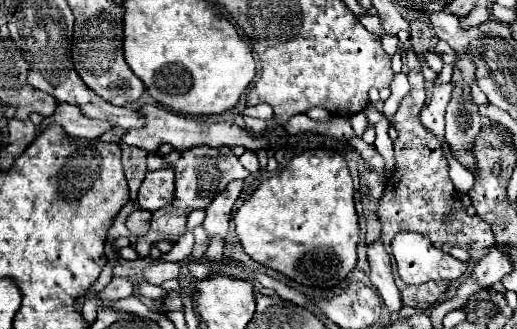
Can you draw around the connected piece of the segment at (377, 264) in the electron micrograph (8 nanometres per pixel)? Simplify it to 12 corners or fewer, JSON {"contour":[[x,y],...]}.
{"contour":[[381,242],[367,248],[371,284],[391,312],[403,308]]}

